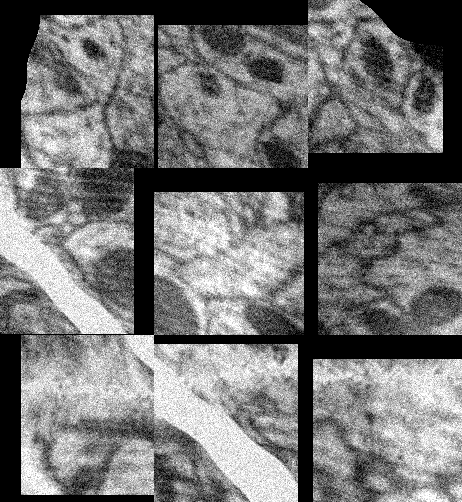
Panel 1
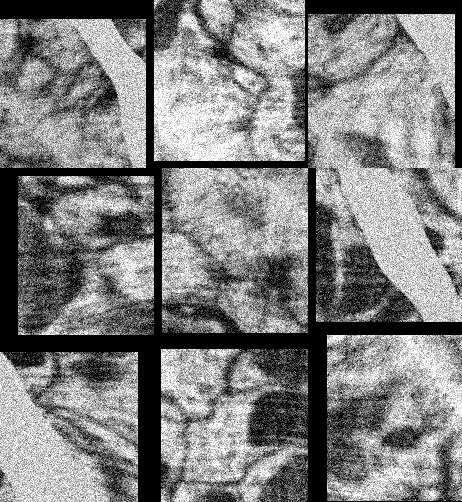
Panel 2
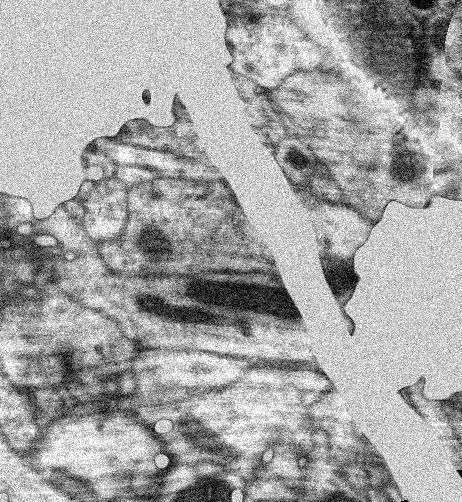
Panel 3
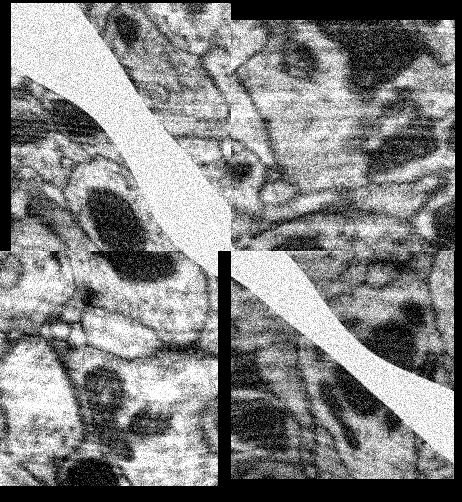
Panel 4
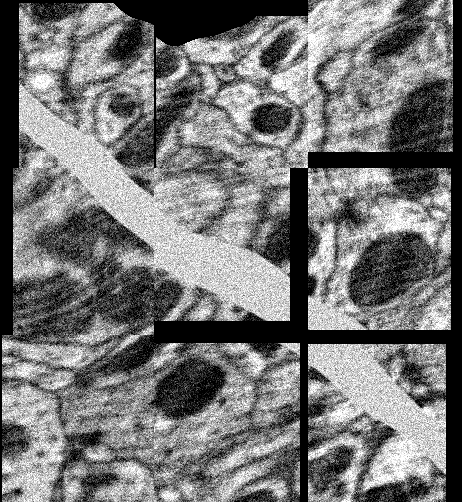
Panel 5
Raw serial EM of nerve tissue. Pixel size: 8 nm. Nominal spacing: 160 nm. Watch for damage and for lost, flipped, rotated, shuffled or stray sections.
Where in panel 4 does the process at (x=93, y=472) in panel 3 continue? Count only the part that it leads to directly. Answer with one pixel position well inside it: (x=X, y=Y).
(x=39, y=398)

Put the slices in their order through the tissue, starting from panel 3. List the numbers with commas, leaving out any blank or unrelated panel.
3, 4, 5, 1, 2

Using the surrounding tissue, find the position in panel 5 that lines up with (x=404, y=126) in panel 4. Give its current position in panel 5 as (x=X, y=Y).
(x=128, y=260)

